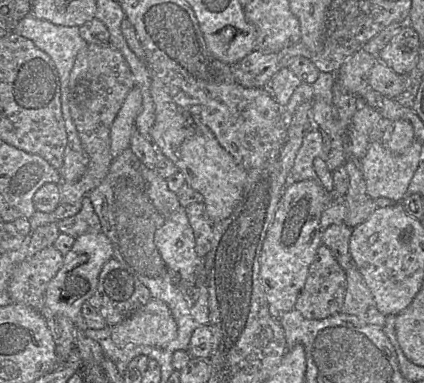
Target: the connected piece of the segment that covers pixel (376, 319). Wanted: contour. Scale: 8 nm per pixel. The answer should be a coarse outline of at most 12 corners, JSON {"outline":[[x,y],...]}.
{"outline":[[354,263],[340,313],[383,328],[387,317]]}

